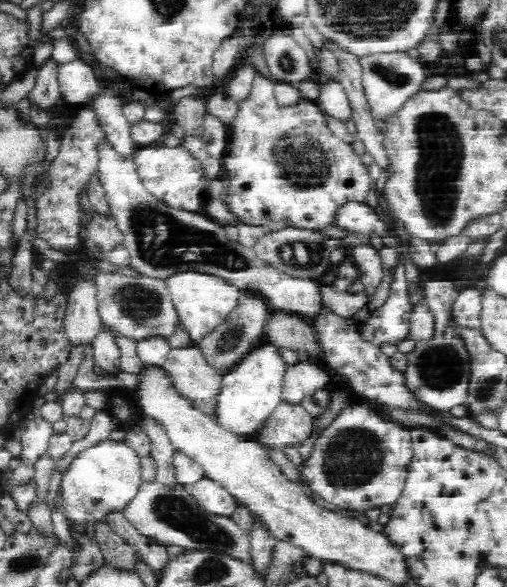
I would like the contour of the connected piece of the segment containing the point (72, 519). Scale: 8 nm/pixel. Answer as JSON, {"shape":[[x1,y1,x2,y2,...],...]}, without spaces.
{"shape":[[107,438,81,450,61,477,59,495,59,506,75,538,82,537,86,543,98,545,97,527,109,524,111,515,123,514,141,483,140,459,126,441]]}

